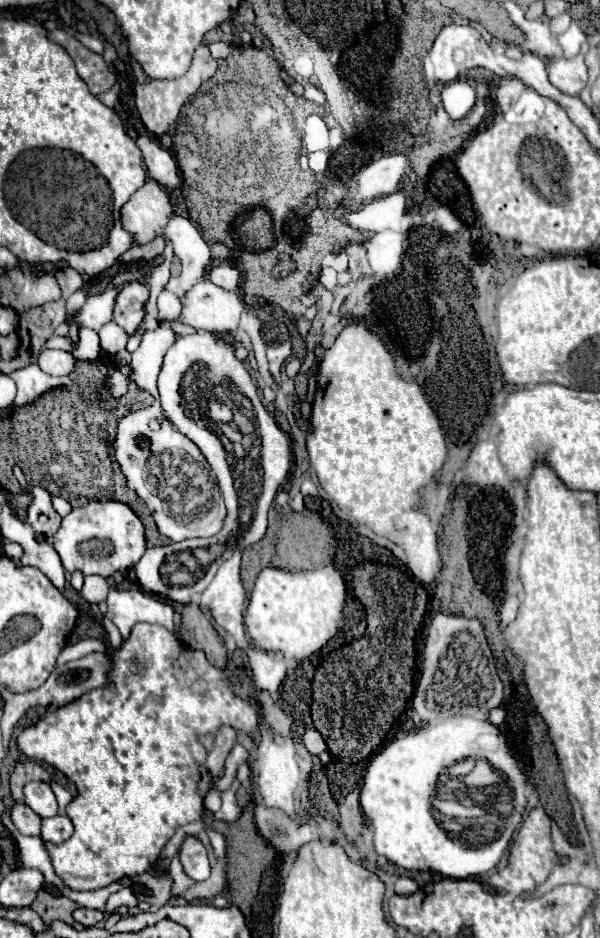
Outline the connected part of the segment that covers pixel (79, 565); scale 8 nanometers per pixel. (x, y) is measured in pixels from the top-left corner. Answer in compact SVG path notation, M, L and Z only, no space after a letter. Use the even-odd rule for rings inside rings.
M89 502L87 506L81 508L83 510L83 516L85 516L85 530L81 534L81 538L77 538L73 542L73 548L71 552L57 552L61 556L61 560L65 560L65 570L67 572L75 572L75 570L81 570L83 576L89 576L89 574L97 574L97 576L103 576L103 578L111 578L115 572L119 570L127 570L131 568L145 552L145 528L141 524L141 520L135 516L135 512L127 506L127 504L121 504L121 502ZM91 538L97 538L101 542L105 540L113 540L113 546L115 546L115 552L103 560L95 560L91 556L83 556L77 546L81 540L91 540Z

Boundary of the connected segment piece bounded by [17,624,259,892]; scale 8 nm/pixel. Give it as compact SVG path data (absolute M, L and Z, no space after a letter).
M137 624L133 628L129 640L123 642L121 650L113 650L113 660L115 660L115 666L111 670L111 686L95 688L95 690L87 692L87 696L81 696L79 700L75 700L71 704L65 704L61 708L49 708L41 722L37 722L35 726L23 730L23 734L17 738L19 750L25 756L29 756L29 758L33 758L37 762L47 762L49 766L53 766L59 772L63 772L77 786L79 796L67 806L67 816L71 818L71 822L75 826L73 836L67 842L59 844L59 846L45 844L47 850L49 850L55 874L71 890L77 890L77 892L99 890L99 888L103 888L103 886L107 886L111 882L117 882L117 880L121 880L125 876L137 876L137 874L147 872L155 864L159 852L163 850L163 846L175 834L175 830L179 826L195 822L195 820L201 820L203 798L205 798L205 794L211 788L211 776L209 776L209 772L205 768L207 750L199 744L199 740L197 740L199 734L211 734L211 732L215 732L215 728L219 728L219 724L231 724L235 730L245 732L247 736L255 736L257 734L257 726L259 726L259 714L257 714L257 708L253 706L253 702L243 700L241 696L237 696L233 692L233 688L229 688L229 686L225 688L225 684L221 684L221 680L219 680L219 672L207 662L203 652L187 652L187 648L179 648L179 638L173 632L167 632L163 626Z

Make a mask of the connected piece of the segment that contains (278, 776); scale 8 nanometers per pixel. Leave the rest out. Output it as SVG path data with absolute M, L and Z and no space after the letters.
M265 732L257 740L257 752L253 762L253 786L257 788L259 800L267 806L283 808L285 812L295 812L295 788L299 784L299 766L295 758L295 748L289 740L277 740L273 734Z

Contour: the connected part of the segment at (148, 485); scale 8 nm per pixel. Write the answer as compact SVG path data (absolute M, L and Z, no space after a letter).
M143 408L123 416L117 424L115 458L127 478L127 486L149 506L159 532L173 542L213 536L223 526L225 504L209 462L187 436L181 440L173 426L161 426L161 430L155 432L149 428L151 420L153 408Z

